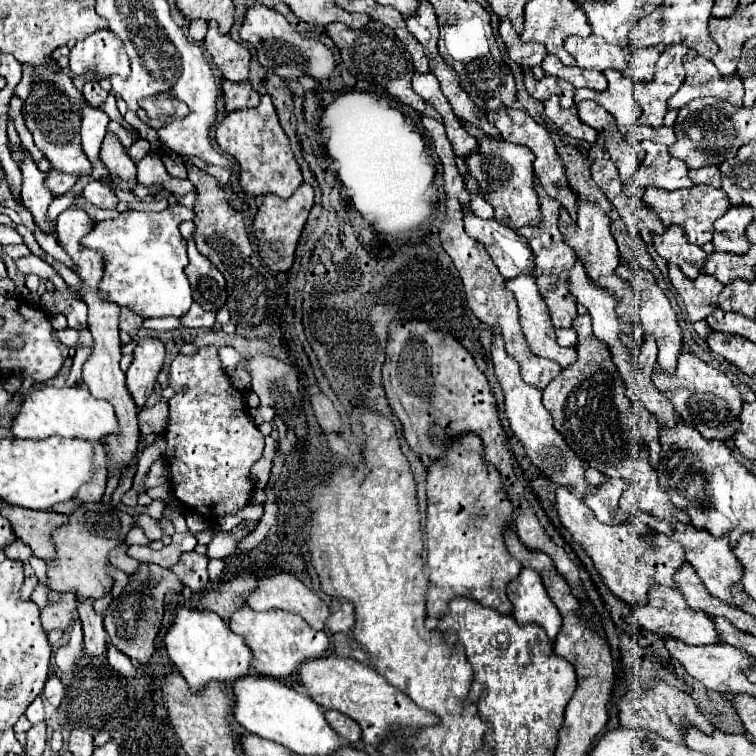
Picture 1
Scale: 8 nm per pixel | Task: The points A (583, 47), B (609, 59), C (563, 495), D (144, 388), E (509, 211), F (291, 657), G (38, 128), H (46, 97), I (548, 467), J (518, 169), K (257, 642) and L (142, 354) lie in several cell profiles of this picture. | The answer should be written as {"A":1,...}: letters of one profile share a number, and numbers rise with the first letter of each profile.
{"A":1,"B":1,"C":2,"D":3,"E":4,"F":5,"G":6,"H":6,"I":7,"J":4,"K":5,"L":3}

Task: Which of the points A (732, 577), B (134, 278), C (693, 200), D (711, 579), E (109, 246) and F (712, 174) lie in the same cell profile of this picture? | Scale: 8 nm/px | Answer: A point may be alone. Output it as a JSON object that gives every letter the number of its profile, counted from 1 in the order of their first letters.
{"A":1,"B":2,"C":3,"D":1,"E":2,"F":4}

